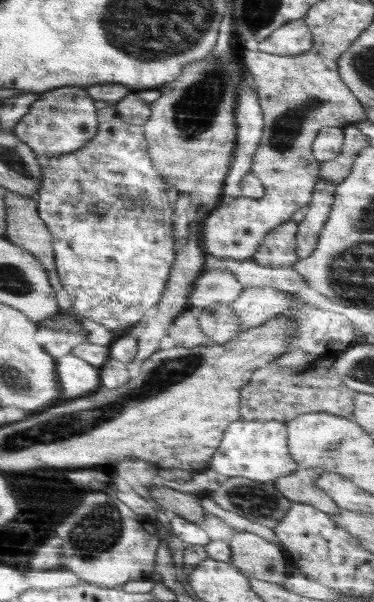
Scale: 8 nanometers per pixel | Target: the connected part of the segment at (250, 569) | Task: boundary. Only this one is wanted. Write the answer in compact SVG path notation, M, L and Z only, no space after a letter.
M239 532L229 543L231 549L230 565L236 567L247 578L254 578L284 585L288 579L286 559L282 550L260 535Z

